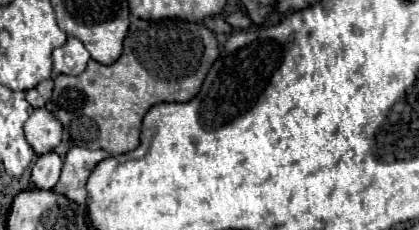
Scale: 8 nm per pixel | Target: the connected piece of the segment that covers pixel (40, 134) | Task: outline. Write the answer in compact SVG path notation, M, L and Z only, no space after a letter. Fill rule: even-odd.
M34 109L24 125L24 135L36 155L52 151L62 139L60 121L46 109Z

